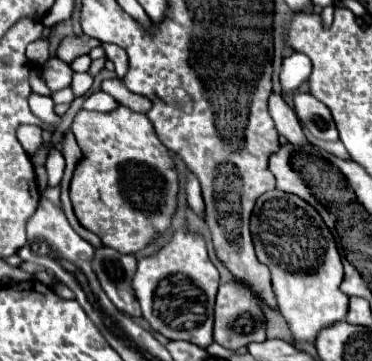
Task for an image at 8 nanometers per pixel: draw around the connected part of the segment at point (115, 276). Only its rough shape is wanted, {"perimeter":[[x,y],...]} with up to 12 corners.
{"perimeter":[[94,255],[104,293],[122,313],[142,317],[132,289],[134,255]]}

